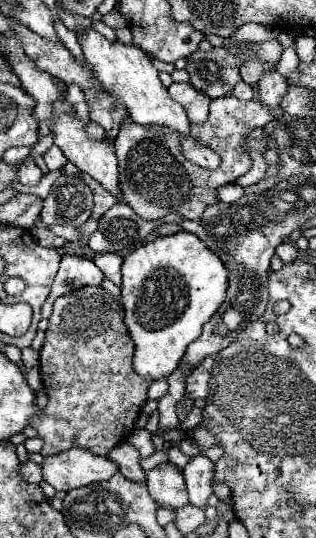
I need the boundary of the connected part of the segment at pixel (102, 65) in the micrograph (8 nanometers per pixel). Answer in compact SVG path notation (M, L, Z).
M80 28L80 30L76 30L76 34L80 36L78 42L82 46L84 58L92 66L92 70L96 72L96 78L114 96L116 102L126 106L126 110L134 122L138 122L138 124L164 124L164 126L178 130L182 134L184 156L188 160L204 166L204 168L218 168L218 164L220 164L218 154L214 154L210 148L200 146L198 142L194 142L190 138L190 130L188 130L190 122L188 122L186 112L182 110L182 106L178 106L178 102L174 102L168 96L168 90L162 86L162 82L158 78L158 70L152 66L152 60L148 58L148 54L142 48L138 48L134 44L122 44L118 40L108 40L106 36L102 36L94 28Z

